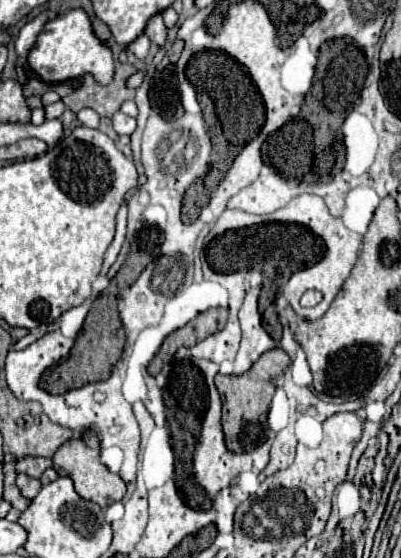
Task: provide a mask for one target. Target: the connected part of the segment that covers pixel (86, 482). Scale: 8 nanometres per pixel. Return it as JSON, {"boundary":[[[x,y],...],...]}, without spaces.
{"boundary":[[[86,432],[82,438],[78,440],[68,440],[64,442],[56,454],[54,454],[54,470],[58,474],[64,474],[70,476],[74,480],[74,488],[76,492],[86,498],[86,500],[92,500],[96,502],[100,508],[106,508],[110,506],[112,502],[118,502],[122,500],[122,496],[126,494],[126,484],[124,480],[118,476],[118,474],[112,474],[102,462],[100,462],[100,440],[96,434],[92,432]]]}

